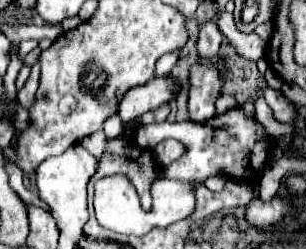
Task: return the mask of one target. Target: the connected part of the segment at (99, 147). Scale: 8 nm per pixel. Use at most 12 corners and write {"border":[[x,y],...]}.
{"border":[[102,131],[81,140],[82,148],[95,157],[104,152],[106,135]]}

